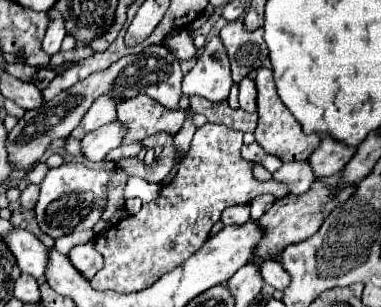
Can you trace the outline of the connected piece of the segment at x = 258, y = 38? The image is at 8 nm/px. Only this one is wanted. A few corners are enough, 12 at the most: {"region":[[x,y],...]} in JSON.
{"region":[[242,19],[220,31],[240,83],[268,59],[264,31],[246,31]]}

